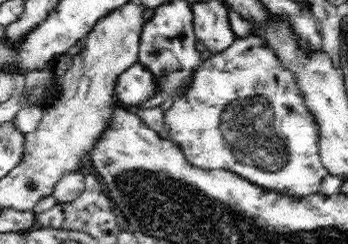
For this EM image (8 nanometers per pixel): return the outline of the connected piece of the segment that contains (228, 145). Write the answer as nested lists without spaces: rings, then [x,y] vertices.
[[[257,36],[237,38],[227,50],[203,60],[191,87],[165,112],[164,127],[195,167],[227,168],[269,191],[313,195],[321,191],[323,177],[328,174],[320,158],[318,125],[294,86],[294,76],[278,61],[273,48]]]

